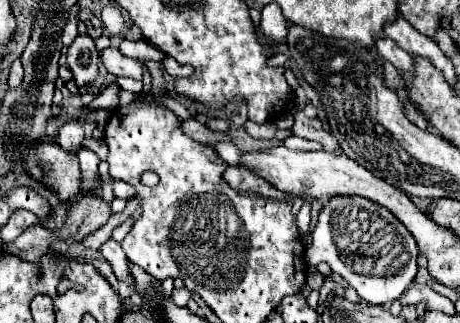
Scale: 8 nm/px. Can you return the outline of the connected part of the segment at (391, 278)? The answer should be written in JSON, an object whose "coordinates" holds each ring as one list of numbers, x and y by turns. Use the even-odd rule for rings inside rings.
{"coordinates":[[331,197,311,237,313,245,305,251,305,261,309,265,325,261,371,305,385,305,399,299,417,275,419,249,413,235,391,211,369,199]]}

